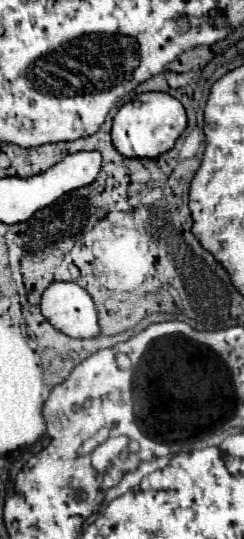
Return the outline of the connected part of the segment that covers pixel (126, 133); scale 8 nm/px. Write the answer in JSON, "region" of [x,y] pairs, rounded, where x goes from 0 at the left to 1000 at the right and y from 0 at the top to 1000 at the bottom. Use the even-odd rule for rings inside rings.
{"region":[[[582,173],[549,187],[508,191],[467,213],[459,265],[475,280],[492,288],[516,288],[525,295],[631,295],[713,273],[762,232],[762,210],[738,187],[697,180],[689,173]]]}

